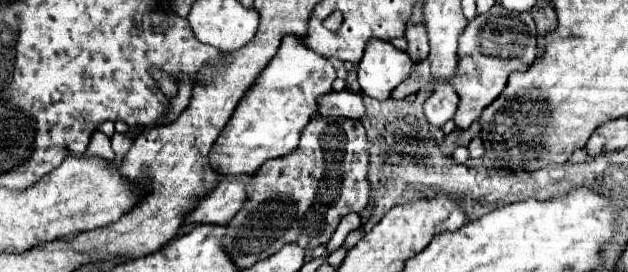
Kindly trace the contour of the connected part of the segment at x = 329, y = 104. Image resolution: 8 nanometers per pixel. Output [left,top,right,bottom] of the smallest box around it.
[317,91,365,119]

